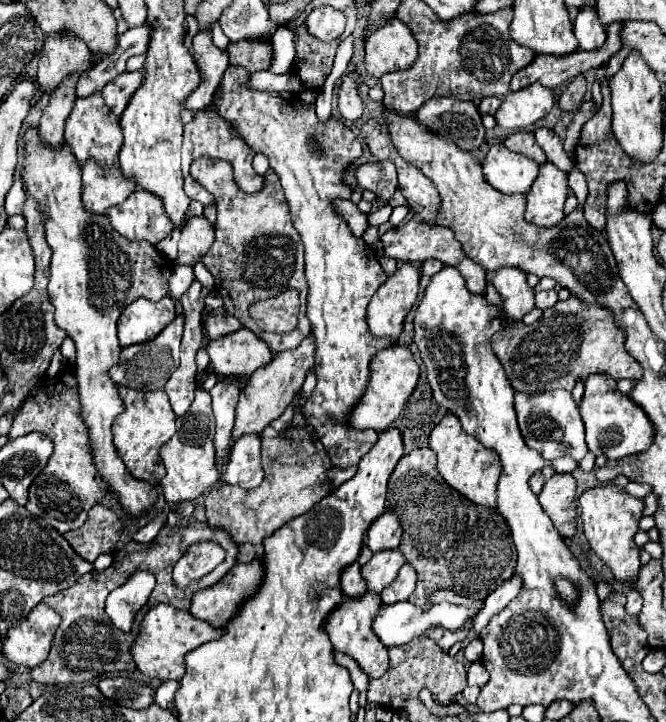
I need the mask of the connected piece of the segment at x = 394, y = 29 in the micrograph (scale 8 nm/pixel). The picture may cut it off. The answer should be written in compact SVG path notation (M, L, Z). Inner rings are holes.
M393 17L387 27L379 29L365 41L365 69L377 79L391 71L407 71L415 59L415 37L397 17Z

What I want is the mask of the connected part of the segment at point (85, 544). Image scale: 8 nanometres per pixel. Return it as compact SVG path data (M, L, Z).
M95 505L91 507L87 523L79 529L69 531L65 539L81 559L93 563L97 555L115 551L119 531L121 523L117 513L113 513L105 505Z

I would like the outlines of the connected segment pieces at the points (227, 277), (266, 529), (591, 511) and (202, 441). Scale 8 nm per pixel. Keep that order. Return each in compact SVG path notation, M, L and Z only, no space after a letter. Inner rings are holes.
M201 157L191 165L191 177L197 179L217 201L215 243L201 259L215 277L215 291L221 295L229 315L235 315L245 329L261 331L247 313L247 307L259 299L275 297L281 291L295 287L301 293L303 305L307 301L307 281L303 273L303 243L295 231L275 171L265 173L265 187L259 193L243 193L235 181L227 161Z
M269 425L261 433L261 455L265 469L263 483L251 491L235 489L231 485L211 489L205 497L207 523L213 529L227 531L237 545L261 545L263 539L273 535L289 519L307 513L317 501L321 501L331 489L331 481L325 475L331 461L325 447L319 441L309 439L311 433L315 433L311 425L297 431L275 431Z
M601 487L585 491L579 497L579 505L583 515L581 517L583 531L593 553L609 567L617 583L635 583L641 563L639 563L639 547L633 543L633 535L637 533L643 501L627 495L619 487Z
M197 387L191 409L177 419L177 433L165 447L161 447L161 457L167 475L163 477L159 487L169 505L177 505L181 501L195 501L219 481L219 471L215 467L213 437L215 437L215 419L213 419L211 395Z

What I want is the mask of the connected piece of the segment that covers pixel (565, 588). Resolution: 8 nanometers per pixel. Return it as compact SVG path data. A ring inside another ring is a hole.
M555 579L555 589L557 589L559 597L565 599L567 603L573 603L577 599L577 587L573 583L569 583L567 579Z

